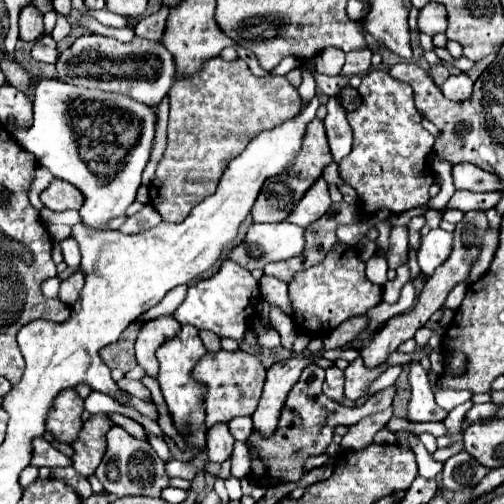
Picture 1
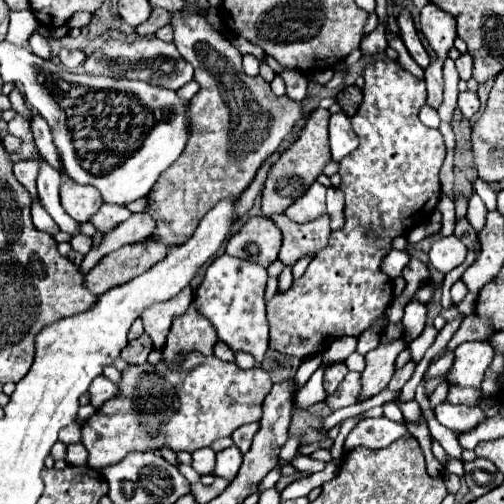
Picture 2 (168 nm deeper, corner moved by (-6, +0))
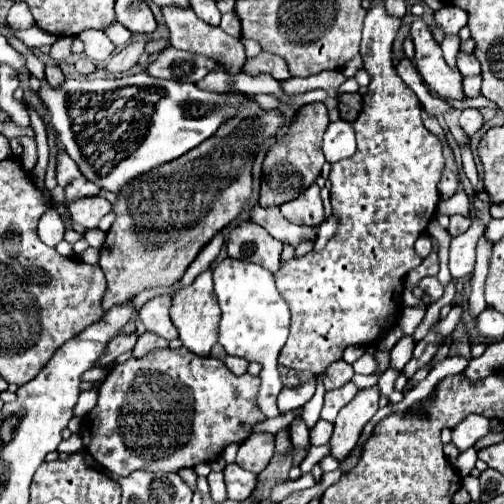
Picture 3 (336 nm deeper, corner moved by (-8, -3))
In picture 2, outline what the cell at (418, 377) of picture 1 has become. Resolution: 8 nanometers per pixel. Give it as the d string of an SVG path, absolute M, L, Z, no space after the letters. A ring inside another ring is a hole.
M440 402L434 408L434 416L442 426L454 430L456 434L476 428L486 418L478 406L454 406L448 402Z

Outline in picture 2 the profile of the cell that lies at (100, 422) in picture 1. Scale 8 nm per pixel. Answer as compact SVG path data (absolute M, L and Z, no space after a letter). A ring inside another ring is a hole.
M196 352L182 364L182 368L174 368L174 372L158 362L156 366L128 366L122 376L122 382L118 384L120 396L104 402L94 416L82 424L82 444L88 450L88 466L94 470L104 470L110 464L116 464L132 450L158 450L168 446L174 452L194 452L210 446L218 438L232 436L236 428L260 420L262 402L272 388L272 380L262 368L242 370L234 362L224 362L216 356L198 356Z

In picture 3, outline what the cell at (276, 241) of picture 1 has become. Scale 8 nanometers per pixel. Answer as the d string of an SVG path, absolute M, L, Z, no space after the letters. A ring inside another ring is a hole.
M252 221L236 225L228 235L230 257L262 265L272 273L280 265L280 253L282 253L282 243Z

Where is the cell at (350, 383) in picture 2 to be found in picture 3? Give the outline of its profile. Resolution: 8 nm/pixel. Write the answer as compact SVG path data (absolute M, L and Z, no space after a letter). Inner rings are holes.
M352 381L346 383L346 385L340 387L340 389L326 391L326 395L324 395L324 407L322 407L322 419L334 423L338 411L340 411L344 405L348 405L356 393L358 393L358 389L356 389L356 385L354 385Z

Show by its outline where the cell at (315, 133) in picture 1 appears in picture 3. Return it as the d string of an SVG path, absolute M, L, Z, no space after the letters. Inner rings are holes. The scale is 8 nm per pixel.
M310 103L300 109L294 123L290 123L286 135L276 141L264 159L262 165L262 185L260 185L260 205L282 205L286 201L296 199L304 189L308 189L322 171L326 163L322 153L322 135L328 127L328 109L324 103Z

